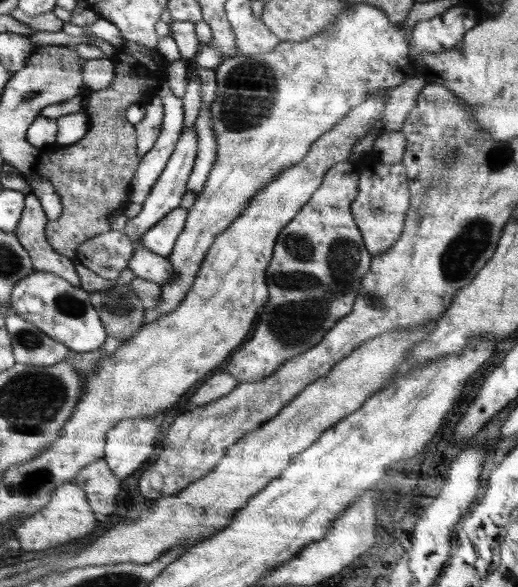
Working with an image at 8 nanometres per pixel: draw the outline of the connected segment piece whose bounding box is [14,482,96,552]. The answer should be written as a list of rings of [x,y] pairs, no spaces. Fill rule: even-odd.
[[[63,483],[52,493],[48,504],[36,512],[34,516],[26,518],[14,531],[14,536],[18,539],[22,550],[36,552],[36,550],[46,550],[56,544],[64,544],[68,540],[76,540],[80,536],[90,534],[96,528],[96,518],[86,492],[76,486],[76,483]]]

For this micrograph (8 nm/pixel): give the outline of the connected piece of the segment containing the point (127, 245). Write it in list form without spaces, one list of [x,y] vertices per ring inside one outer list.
[[[110,230],[89,238],[77,249],[76,261],[108,280],[116,280],[126,270],[136,246],[120,230]]]

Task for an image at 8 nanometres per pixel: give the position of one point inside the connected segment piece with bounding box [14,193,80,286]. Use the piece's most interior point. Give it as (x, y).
(30, 232)

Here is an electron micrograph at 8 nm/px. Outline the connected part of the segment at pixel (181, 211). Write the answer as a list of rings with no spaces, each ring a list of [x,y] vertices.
[[[178,207],[170,214],[162,217],[162,220],[148,228],[141,236],[141,246],[148,251],[168,257],[175,248],[177,236],[184,228],[188,209]]]

